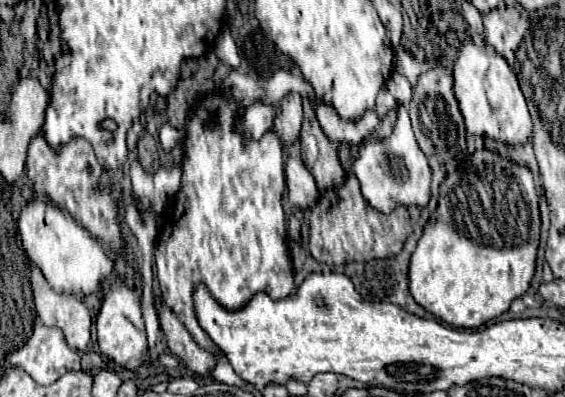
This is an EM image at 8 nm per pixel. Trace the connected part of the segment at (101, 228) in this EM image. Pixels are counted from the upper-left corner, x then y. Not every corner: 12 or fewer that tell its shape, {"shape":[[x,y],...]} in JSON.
{"shape":[[75,138],[29,144],[35,192],[113,250],[125,246],[121,192],[95,192],[103,168]]}

